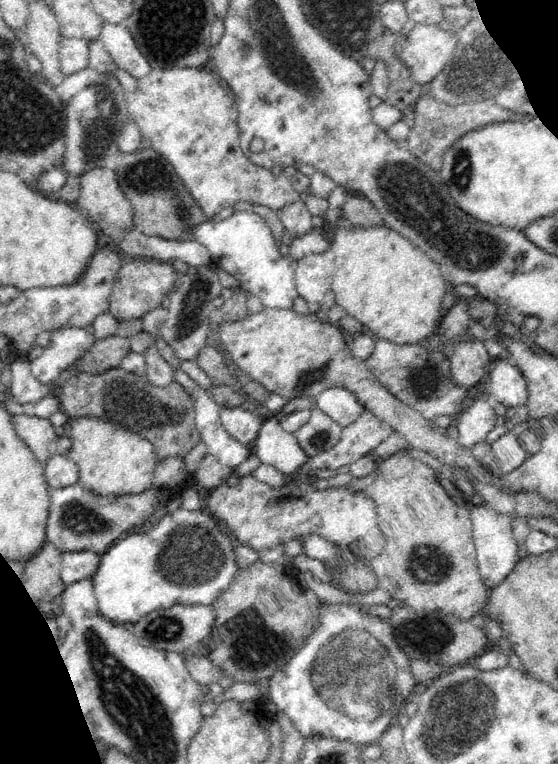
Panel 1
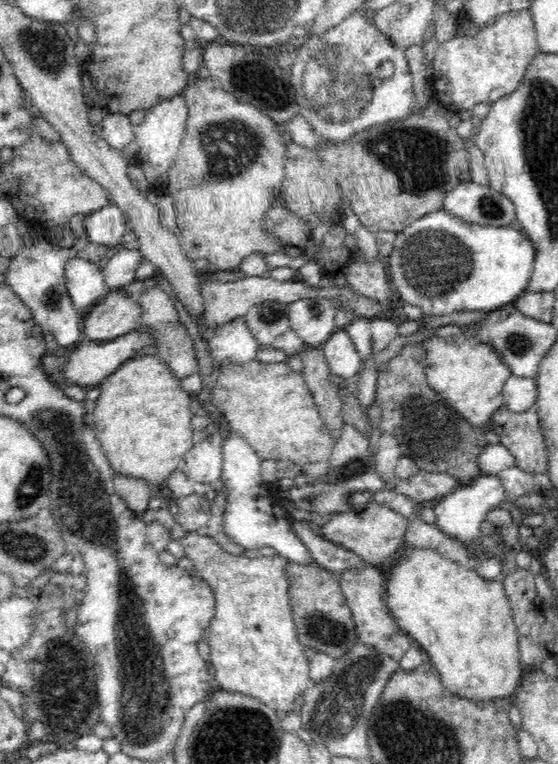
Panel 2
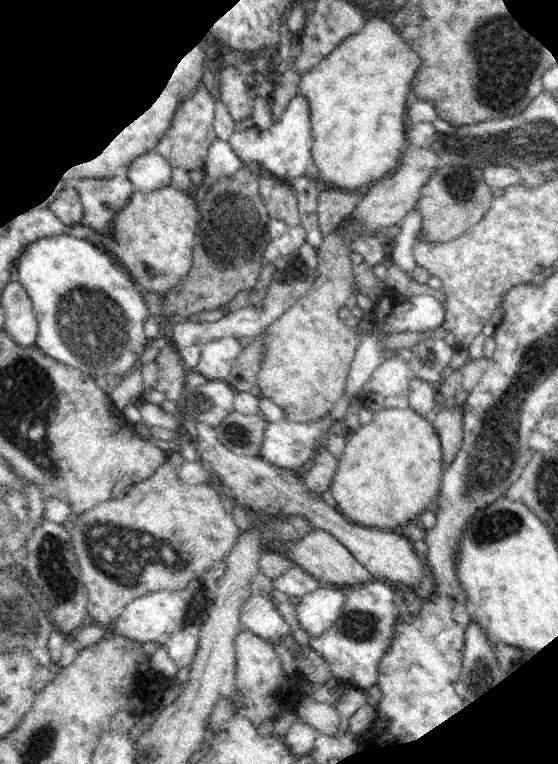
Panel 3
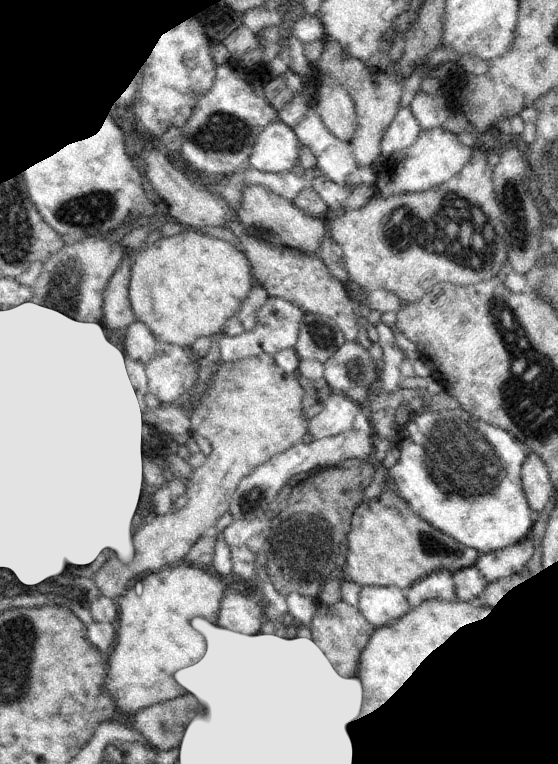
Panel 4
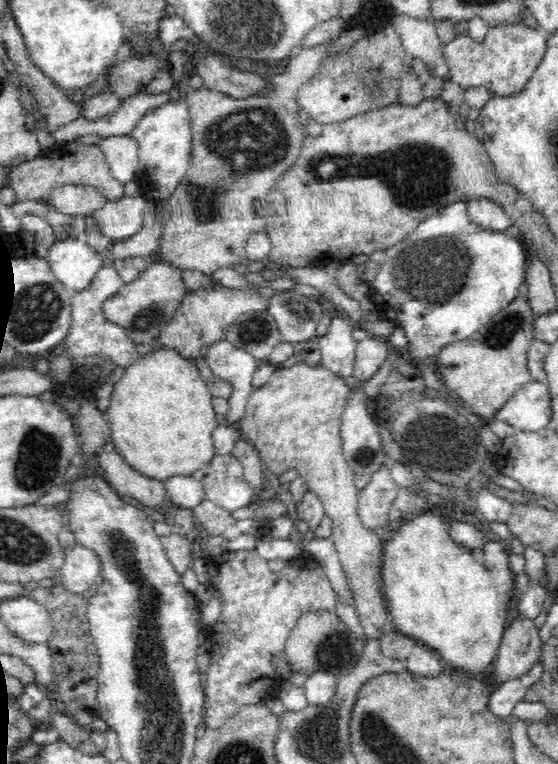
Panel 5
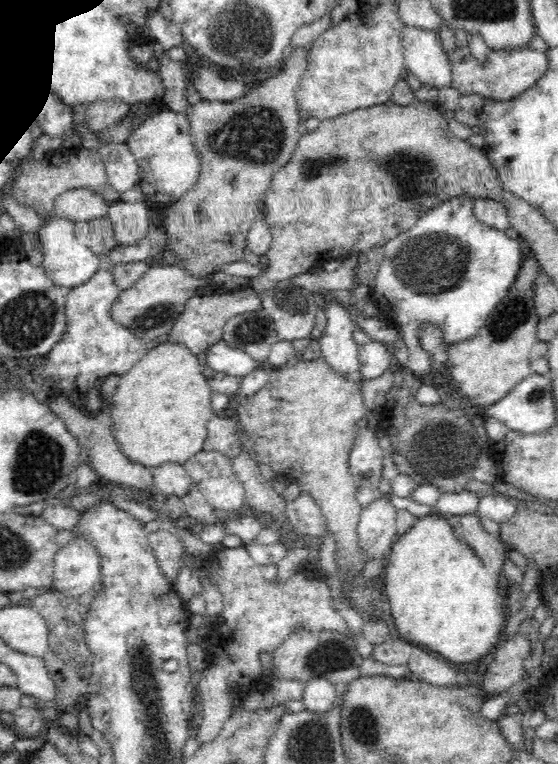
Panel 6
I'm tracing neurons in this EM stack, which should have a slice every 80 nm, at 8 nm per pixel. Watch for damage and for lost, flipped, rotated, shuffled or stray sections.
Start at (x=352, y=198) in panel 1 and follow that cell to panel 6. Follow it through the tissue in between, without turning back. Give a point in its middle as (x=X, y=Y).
(x=94, y=434)

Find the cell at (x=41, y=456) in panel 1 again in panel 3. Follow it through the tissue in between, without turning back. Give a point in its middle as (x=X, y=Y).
(x=187, y=142)

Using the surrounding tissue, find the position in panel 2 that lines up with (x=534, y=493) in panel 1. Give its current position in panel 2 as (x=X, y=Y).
(x=101, y=174)

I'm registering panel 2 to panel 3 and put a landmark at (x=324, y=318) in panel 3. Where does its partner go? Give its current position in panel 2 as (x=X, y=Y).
(x=303, y=456)

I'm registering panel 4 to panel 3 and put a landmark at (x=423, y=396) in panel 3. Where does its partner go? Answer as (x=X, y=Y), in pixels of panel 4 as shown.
(x=137, y=347)

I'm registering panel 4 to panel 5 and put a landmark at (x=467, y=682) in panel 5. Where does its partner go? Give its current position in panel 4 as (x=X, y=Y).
(x=105, y=689)

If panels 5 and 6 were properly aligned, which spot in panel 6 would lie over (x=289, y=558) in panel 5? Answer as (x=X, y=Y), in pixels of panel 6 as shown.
(x=284, y=562)

